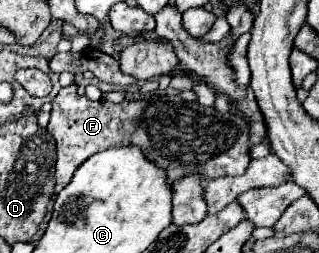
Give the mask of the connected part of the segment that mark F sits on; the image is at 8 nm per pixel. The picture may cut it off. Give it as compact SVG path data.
M76 84L62 88L52 100L52 112L48 122L48 132L56 140L56 186L54 192L62 190L72 178L72 172L92 154L112 148L112 146L128 146L136 144L144 150L146 158L156 162L168 172L168 182L174 182L186 174L202 174L204 178L220 178L220 176L238 176L244 174L250 164L250 126L240 114L220 114L214 108L206 108L198 102L186 102L178 94L172 96L154 96L150 100L122 100L120 104L98 100L92 102L86 94L76 94Z

